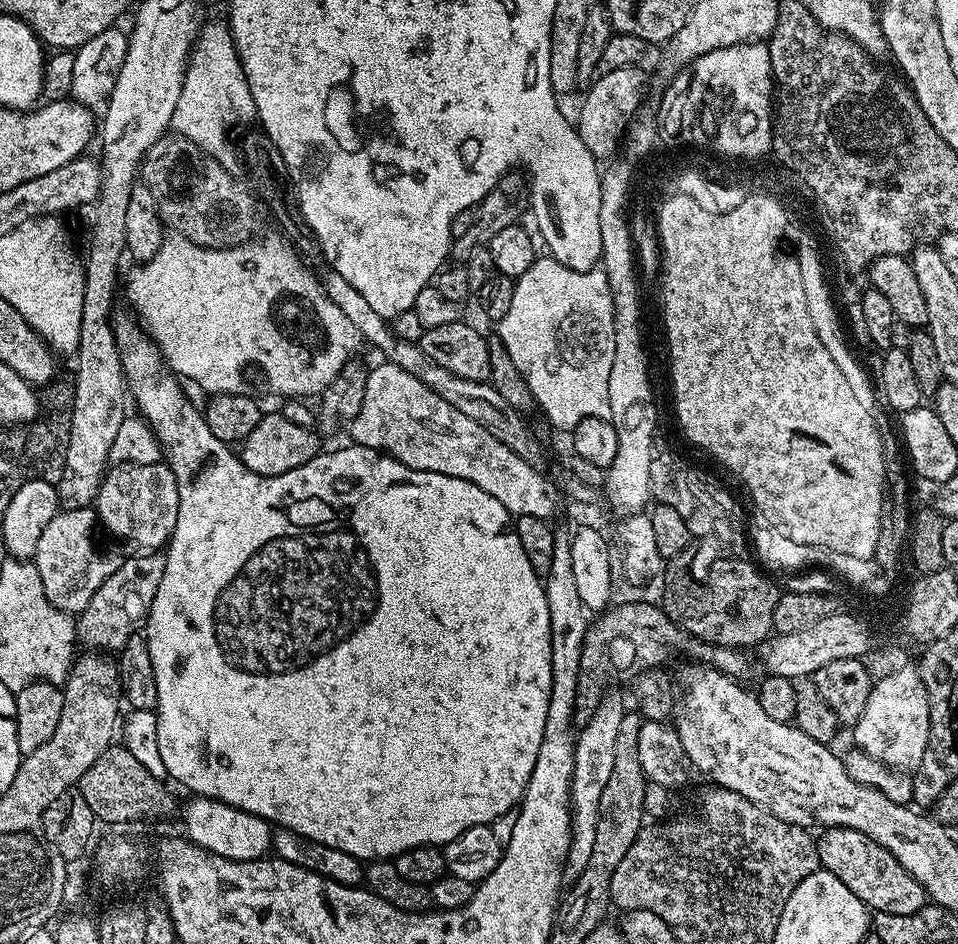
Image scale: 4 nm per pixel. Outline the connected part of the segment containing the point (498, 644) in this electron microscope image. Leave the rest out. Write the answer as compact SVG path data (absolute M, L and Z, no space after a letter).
M200 422L193 426L189 434L180 440L180 447L176 448L174 458L170 461L171 470L180 487L178 522L172 531L172 539L166 545L168 557L164 560L164 573L158 576L156 593L146 617L146 639L153 666L153 680L156 683L156 752L160 755L165 770L182 787L189 788L197 797L218 800L239 812L254 814L277 829L285 828L296 836L305 836L305 841L342 850L355 860L384 862L402 855L414 846L447 846L451 840L458 838L458 834L479 824L491 825L500 816L511 813L523 801L530 778L537 771L536 763L540 760L544 731L548 728L548 692L552 688L550 610L546 606L541 573L530 566L530 558L526 558L522 542L518 542L515 531L510 527L510 514L506 506L498 502L498 498L486 494L486 490L469 480L454 478L450 474L414 470L374 448L364 448L355 442L349 445L349 448L340 448L337 452L321 451L319 456L294 470L286 470L277 476L263 476L246 467L243 459L237 453L235 456L232 453L235 451L229 445L214 438L207 423Z

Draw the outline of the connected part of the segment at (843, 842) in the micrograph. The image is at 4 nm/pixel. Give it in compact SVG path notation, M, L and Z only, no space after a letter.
M847 826L828 828L815 837L816 853L820 855L820 868L834 874L869 909L887 913L889 910L912 910L917 907L912 895L918 892L914 877L909 874L897 858L874 840L856 829Z

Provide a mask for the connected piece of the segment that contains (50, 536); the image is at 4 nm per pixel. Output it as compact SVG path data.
M90 506L57 511L38 540L32 563L42 578L43 590L55 608L69 614L81 613L92 600L104 579L117 571L117 565L104 564L96 556L85 556L92 546L90 540L98 517Z

